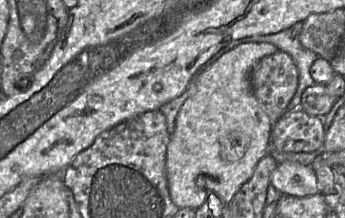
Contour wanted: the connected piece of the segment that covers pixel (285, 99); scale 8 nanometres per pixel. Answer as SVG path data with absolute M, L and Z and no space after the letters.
M281 50L263 57L252 68L252 90L273 124L287 112L297 90L298 76L294 60Z

